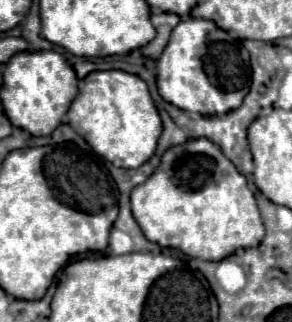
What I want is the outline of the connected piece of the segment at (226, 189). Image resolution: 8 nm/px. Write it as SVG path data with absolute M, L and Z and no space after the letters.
M192 138L168 148L154 174L132 190L130 202L150 242L178 248L190 258L222 260L238 248L258 246L264 238L264 224L246 178L208 138Z

